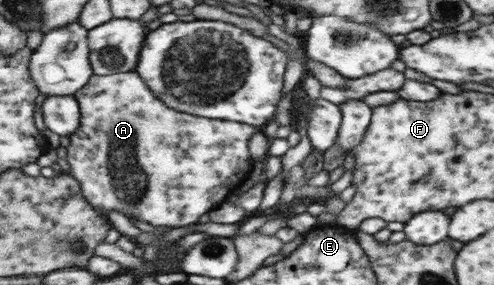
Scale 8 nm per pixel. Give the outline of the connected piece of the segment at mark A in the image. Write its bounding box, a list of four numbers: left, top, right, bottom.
[67,69,259,228]

